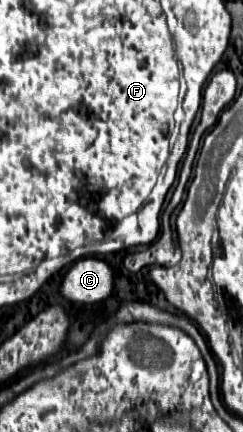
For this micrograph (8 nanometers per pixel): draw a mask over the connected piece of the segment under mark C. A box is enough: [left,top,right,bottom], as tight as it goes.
[58,258,112,304]

